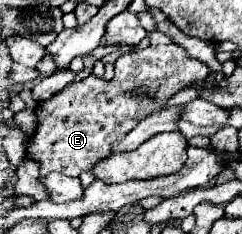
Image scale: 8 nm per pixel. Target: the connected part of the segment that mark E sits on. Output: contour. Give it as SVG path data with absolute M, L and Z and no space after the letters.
M159 30L147 32L149 46L133 54L123 54L115 62L115 78L105 82L87 76L83 82L69 84L53 98L37 106L37 130L29 144L29 158L41 166L41 176L61 172L65 176L79 176L91 170L99 160L107 158L111 146L119 142L137 122L161 108L167 100L185 88L189 82L205 80L211 68L177 46Z

